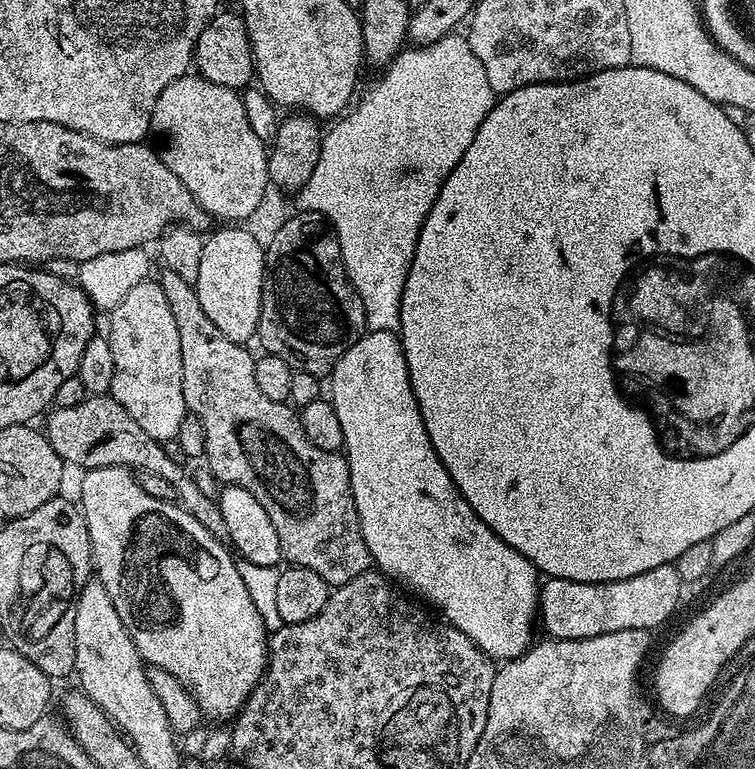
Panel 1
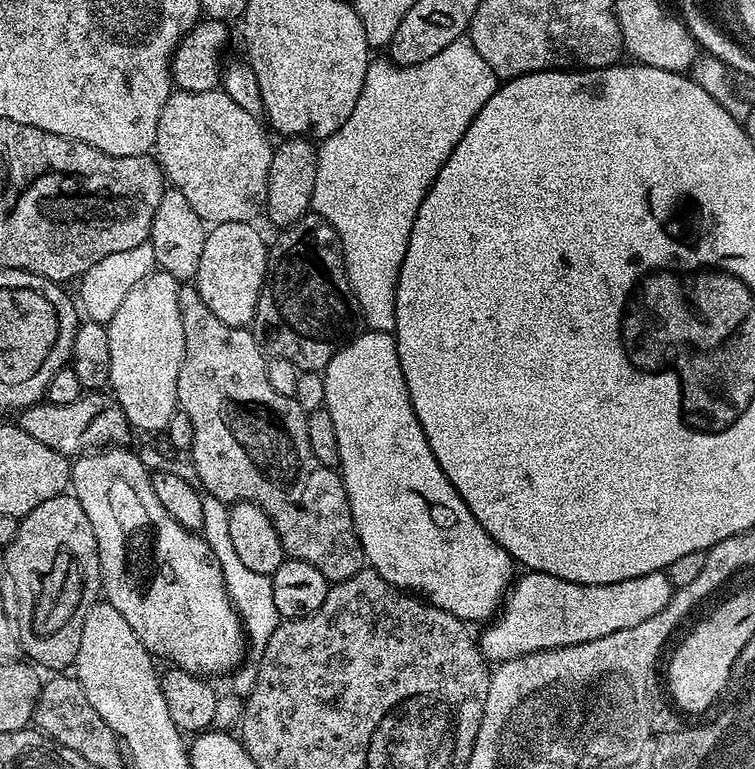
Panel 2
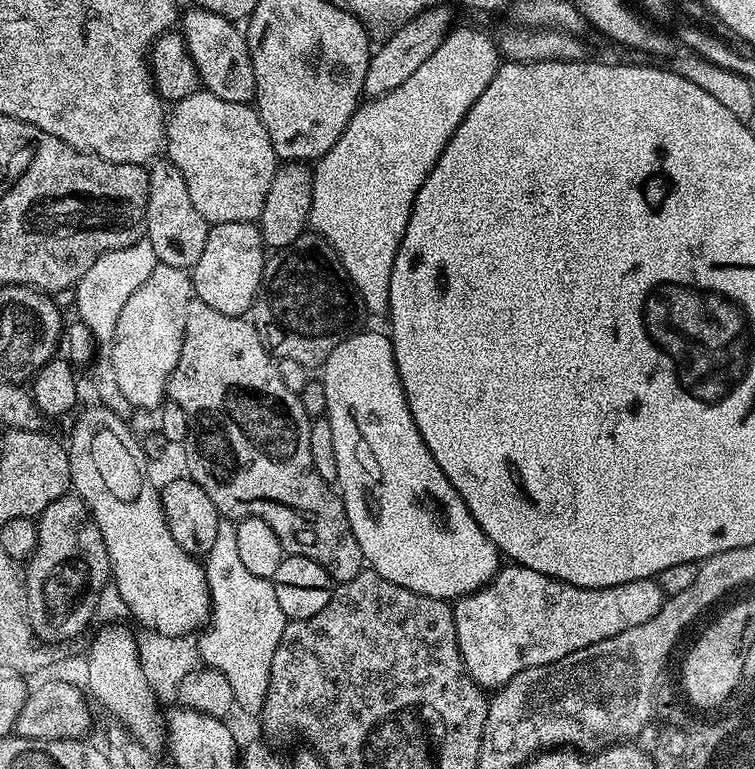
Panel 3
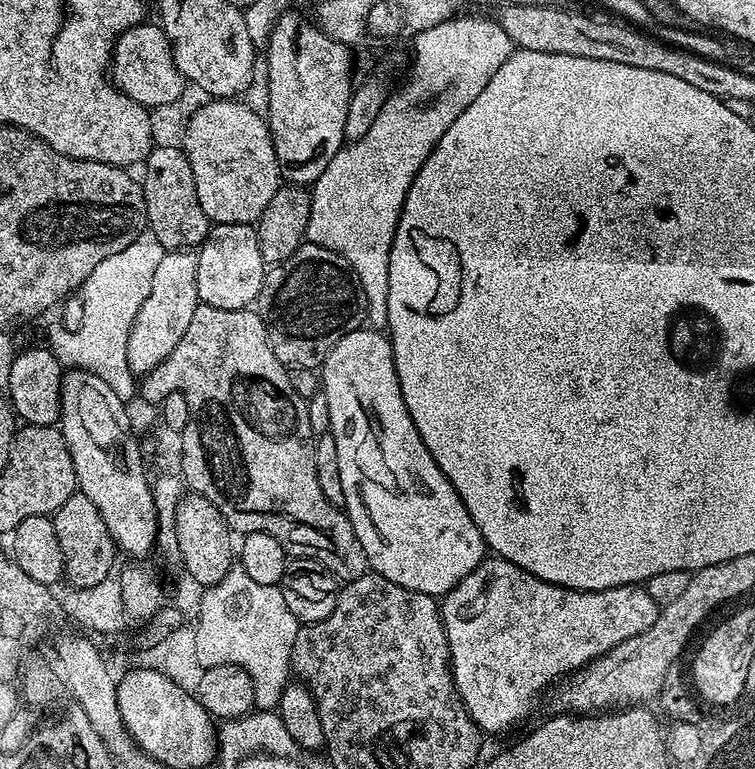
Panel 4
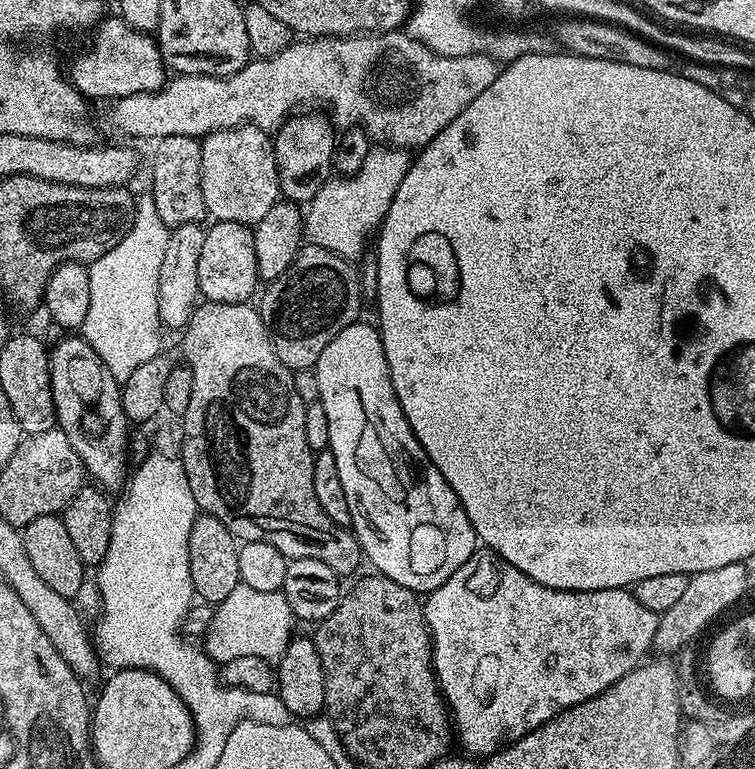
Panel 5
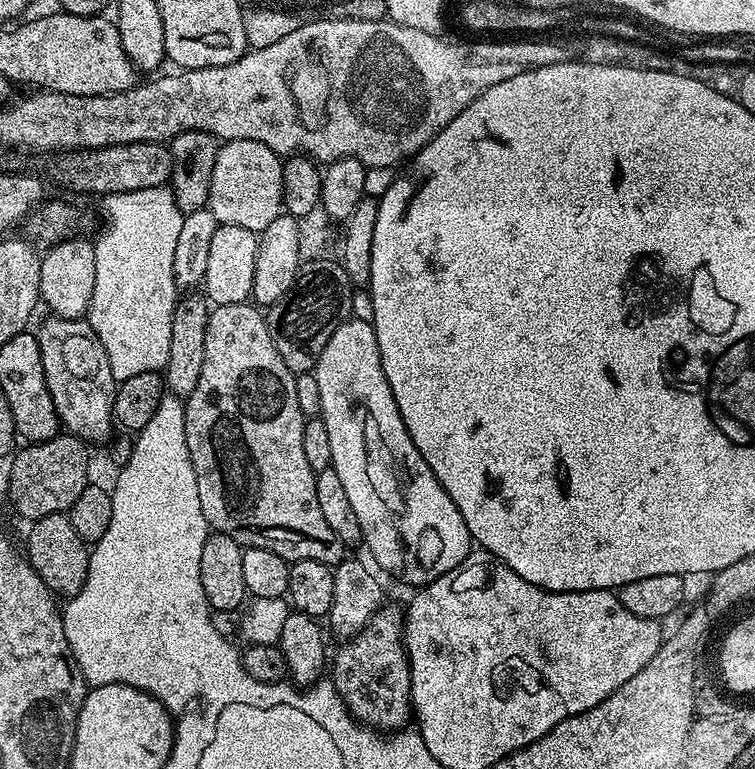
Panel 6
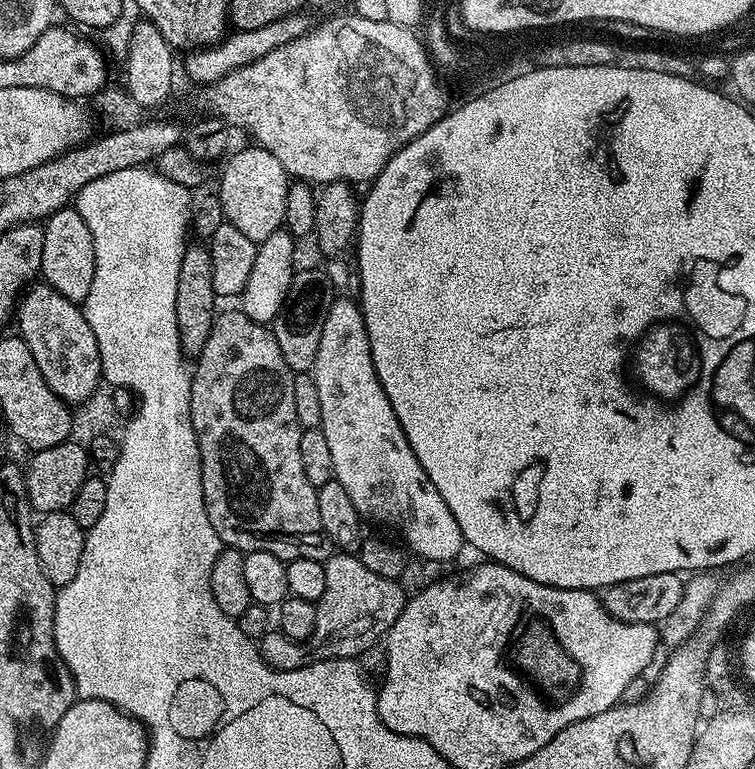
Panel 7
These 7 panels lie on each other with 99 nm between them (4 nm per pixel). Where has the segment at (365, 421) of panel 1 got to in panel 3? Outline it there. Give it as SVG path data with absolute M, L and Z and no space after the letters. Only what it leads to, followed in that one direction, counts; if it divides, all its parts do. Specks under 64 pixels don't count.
M357 330L351 336L346 337L338 346L334 346L334 350L327 356L322 365L322 379L326 390L326 406L328 407L326 418L330 422L330 430L334 434L334 454L338 454L338 491L344 501L350 530L354 530L354 538L358 538L358 546L362 546L362 554L371 571L414 594L455 602L461 596L477 592L492 581L492 577L496 575L502 564L501 553L497 552L494 542L490 542L490 538L486 538L482 526L478 526L478 522L474 522L474 514L470 514L470 510L458 494L458 490L454 490L454 486L450 486L446 474L442 474L442 466L438 466L438 462L434 462L434 454L430 454L430 450L408 409L391 339L385 333L383 336L380 332L364 331Z

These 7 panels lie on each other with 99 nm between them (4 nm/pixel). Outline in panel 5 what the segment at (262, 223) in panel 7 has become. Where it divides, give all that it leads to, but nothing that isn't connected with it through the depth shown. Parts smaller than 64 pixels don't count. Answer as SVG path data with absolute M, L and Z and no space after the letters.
M241 124L239 128L223 128L217 132L211 132L209 136L200 140L200 149L202 150L202 198L206 202L206 213L213 221L225 220L226 222L238 222L255 226L262 218L266 218L266 214L270 211L270 206L274 206L277 200L281 199L280 194L280 175L276 169L276 159L274 158L274 150L272 149L273 141L270 139L269 133L262 128L255 128L253 124Z

